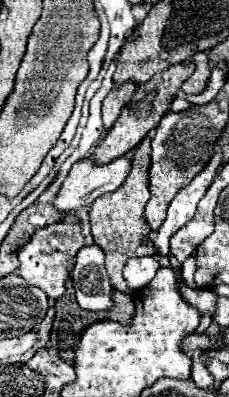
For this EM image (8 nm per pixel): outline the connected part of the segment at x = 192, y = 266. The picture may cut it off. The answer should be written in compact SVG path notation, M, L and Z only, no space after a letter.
M188 257L182 265L182 277L188 283L188 287L196 287L194 283L194 273L196 273L196 257Z

